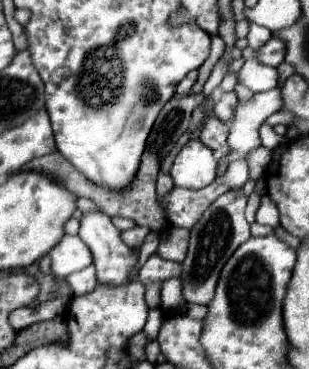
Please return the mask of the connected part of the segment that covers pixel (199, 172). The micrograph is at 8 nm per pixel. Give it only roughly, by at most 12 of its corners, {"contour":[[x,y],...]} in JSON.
{"contour":[[201,142],[175,156],[175,186],[199,190],[215,180],[217,160]]}

